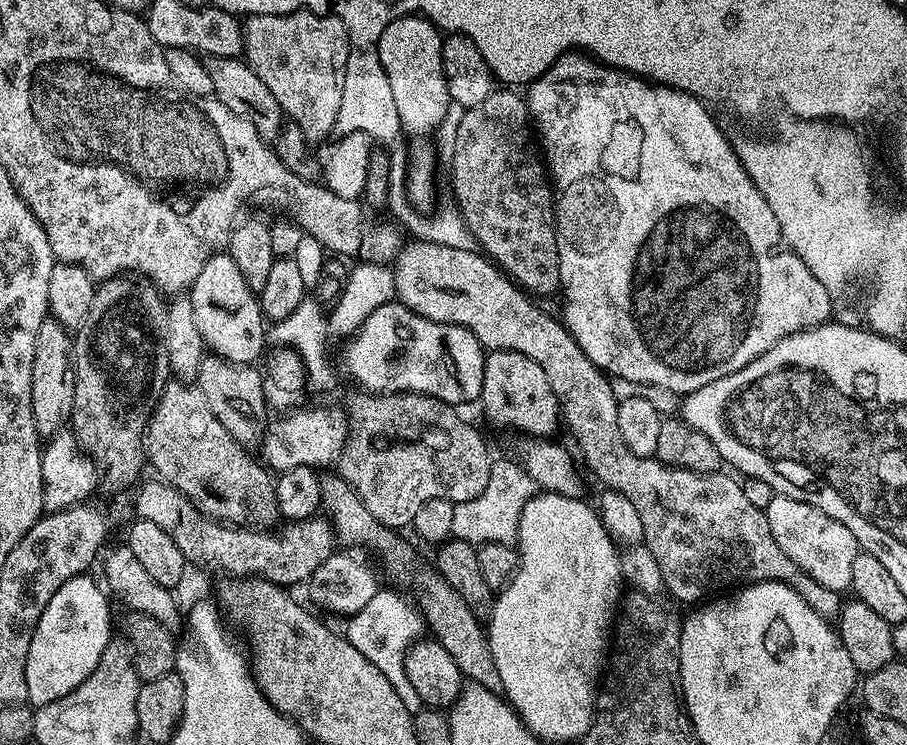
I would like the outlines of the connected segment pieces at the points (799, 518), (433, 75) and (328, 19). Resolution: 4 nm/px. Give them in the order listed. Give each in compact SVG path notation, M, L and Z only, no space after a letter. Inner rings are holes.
M773 495L770 506L764 509L764 516L770 522L770 534L774 534L774 542L782 546L790 562L798 562L801 570L810 574L814 582L826 586L826 590L844 594L851 589L854 558L862 549L854 534L850 534L842 522L830 518L830 514L822 514L822 510L806 502L798 502L798 498L777 495Z
M409 14L400 16L386 30L382 30L382 38L376 43L376 58L379 67L382 69L383 79L390 86L390 91L394 93L394 106L404 108L404 116L400 120L401 129L408 132L412 138L424 138L427 132L432 132L444 120L444 115L450 109L448 98L448 87L444 77L444 67L442 66L442 46L444 36L441 29L437 28L427 16L419 14Z
M301 10L271 16L249 16L243 21L244 50L243 59L266 82L270 94L278 98L280 109L291 123L302 126L302 134L308 143L316 146L319 140L333 135L338 106L342 106L342 78L346 78L346 62L348 61L348 35L344 24L337 16Z

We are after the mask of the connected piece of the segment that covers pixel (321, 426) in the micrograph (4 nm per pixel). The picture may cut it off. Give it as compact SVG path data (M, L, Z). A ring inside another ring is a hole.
M302 407L277 415L280 417L273 424L271 421L267 425L262 441L262 460L273 473L279 474L294 466L308 466L320 470L323 469L323 464L335 465L339 461L350 427L345 409Z

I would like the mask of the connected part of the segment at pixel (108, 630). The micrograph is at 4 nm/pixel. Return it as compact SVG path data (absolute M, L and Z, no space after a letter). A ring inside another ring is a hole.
M81 574L70 578L70 582L62 585L54 598L50 598L46 610L42 610L42 618L38 618L38 626L30 642L30 654L26 658L26 690L28 700L33 705L49 704L70 694L70 690L82 686L82 682L90 678L94 666L98 666L109 640L113 639L112 612L108 609L109 597L105 589L101 585L100 589L90 577L91 575Z

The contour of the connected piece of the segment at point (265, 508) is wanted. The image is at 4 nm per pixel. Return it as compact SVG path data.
M169 379L148 418L144 454L159 479L179 490L213 520L268 530L281 519L273 473L259 459L252 460L253 453L218 422L198 386Z

